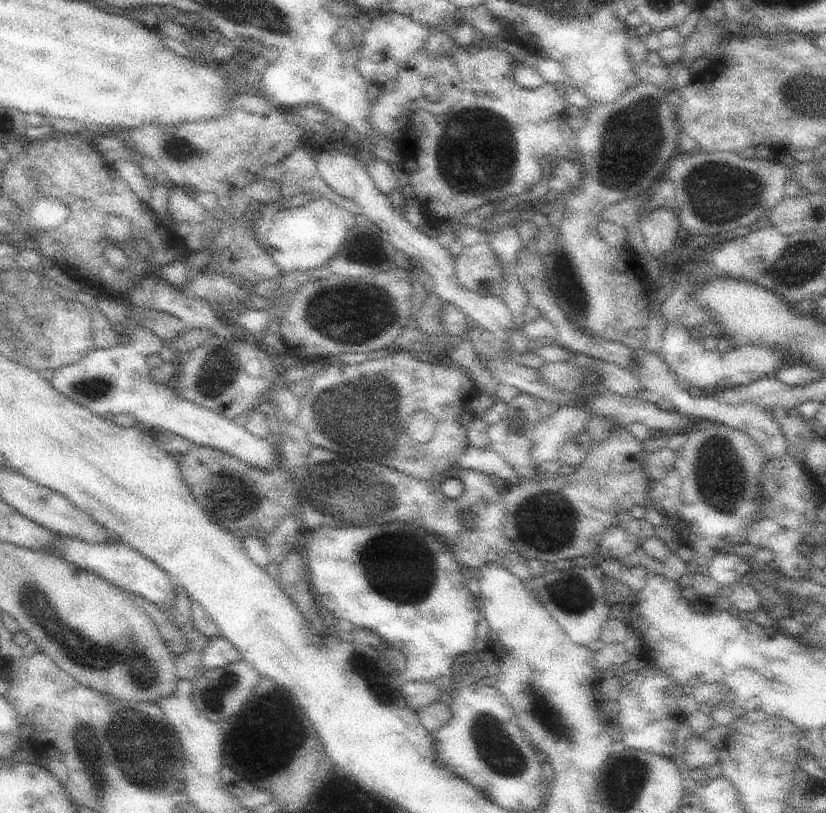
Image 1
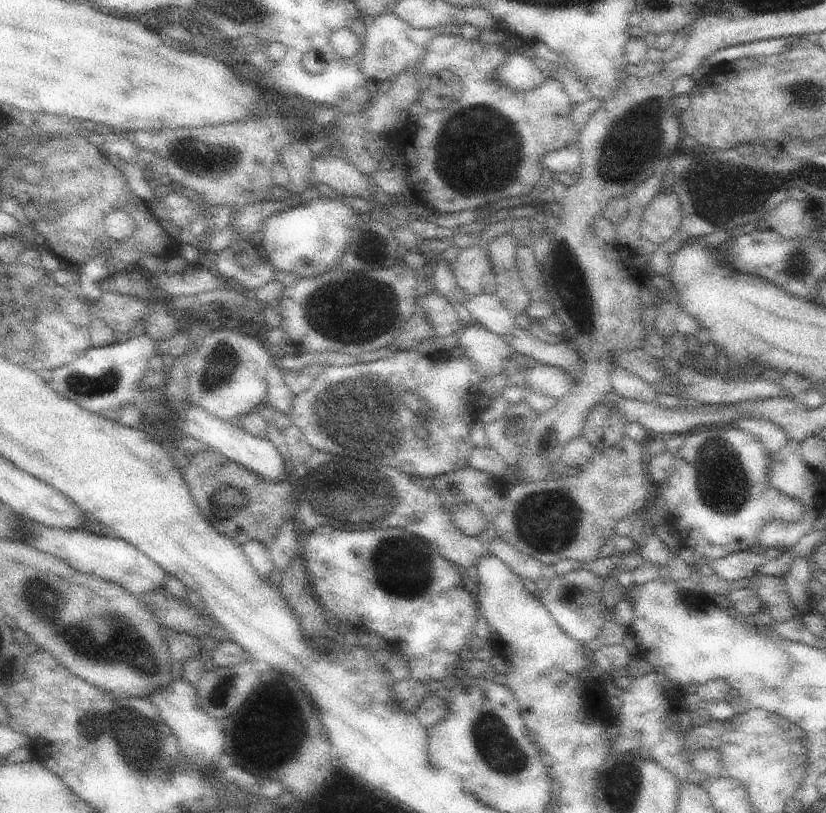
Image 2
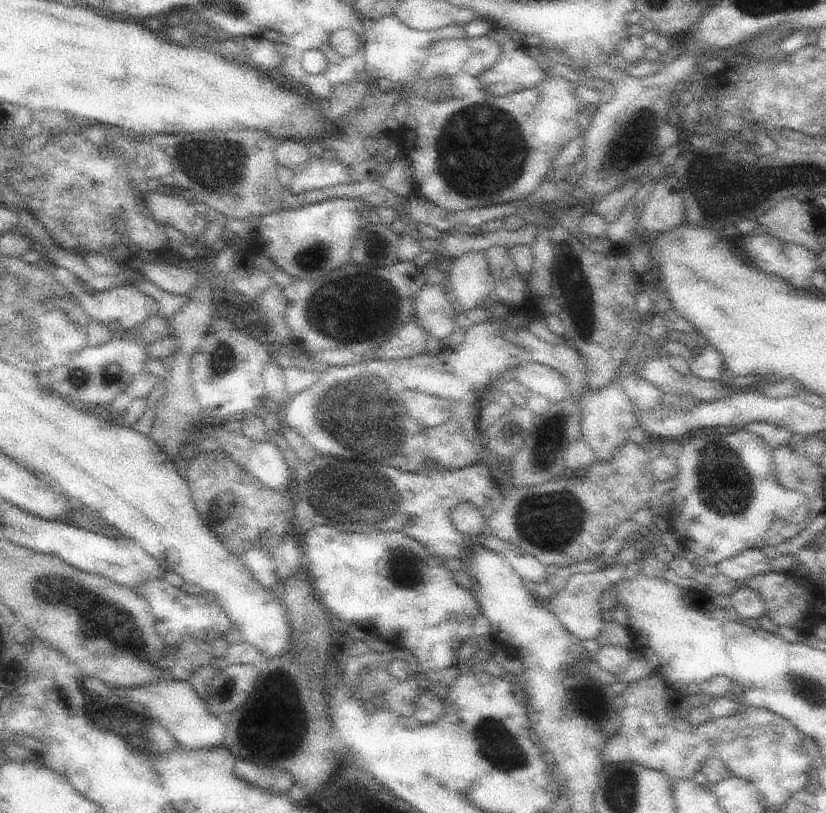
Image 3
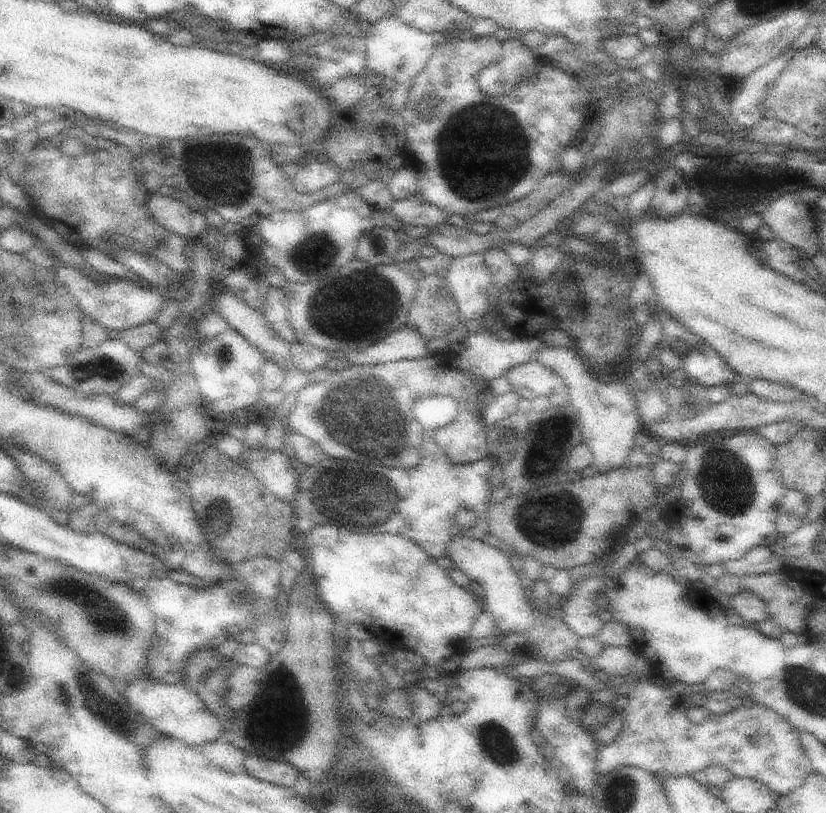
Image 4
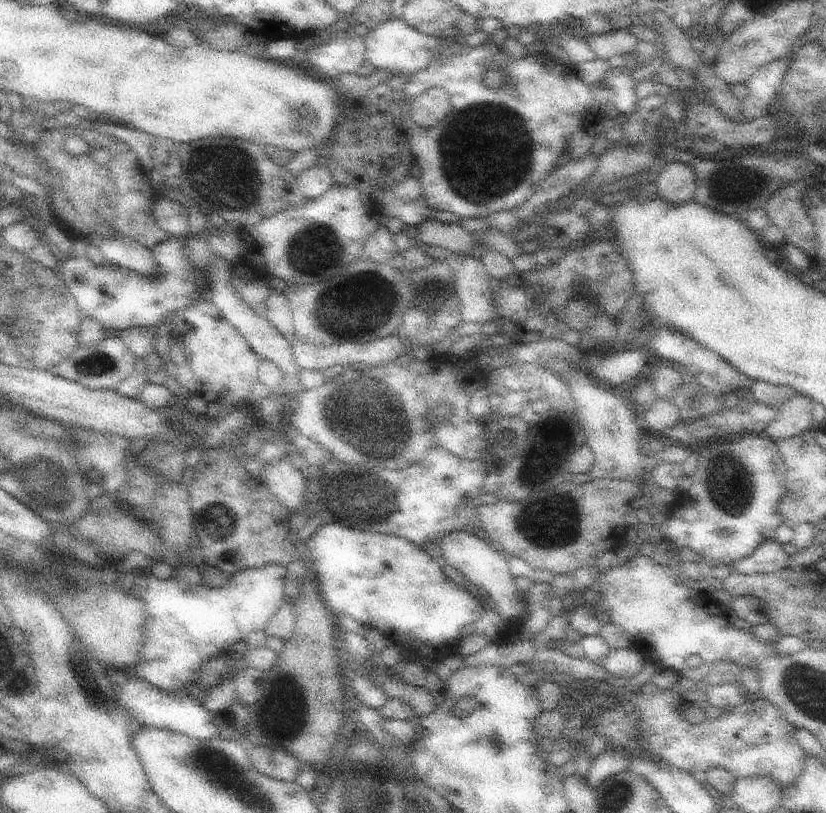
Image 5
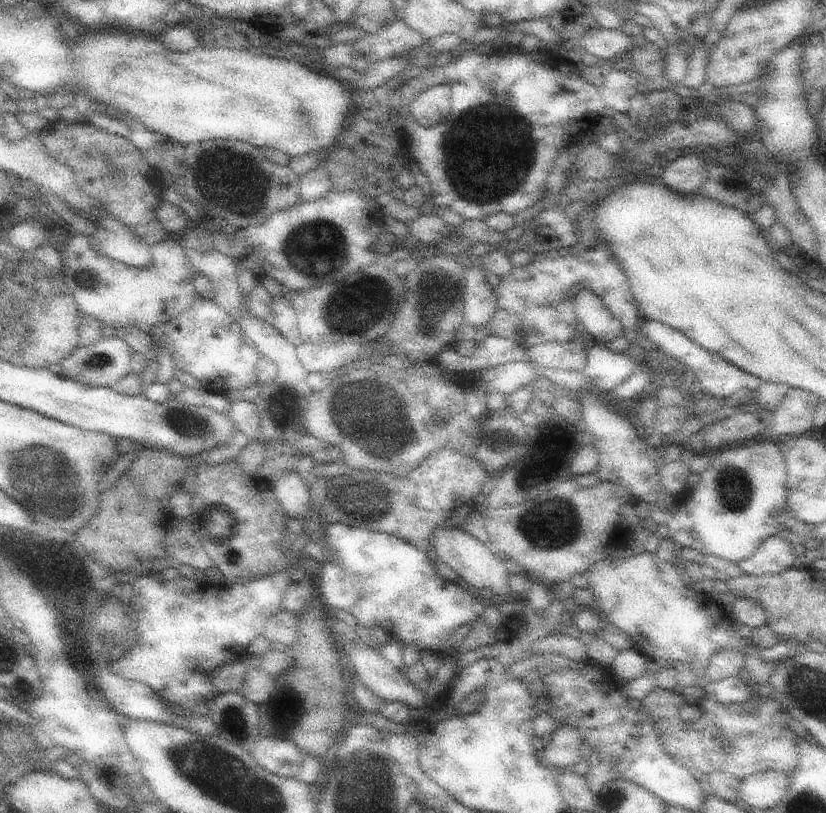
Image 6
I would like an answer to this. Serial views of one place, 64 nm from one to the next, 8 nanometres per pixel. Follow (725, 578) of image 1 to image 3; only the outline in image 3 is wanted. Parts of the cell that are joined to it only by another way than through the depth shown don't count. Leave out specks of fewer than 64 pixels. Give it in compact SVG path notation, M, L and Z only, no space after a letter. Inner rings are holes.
M759 548L747 550L743 554L739 554L737 558L723 560L717 564L719 574L723 574L735 582L745 582L751 576L769 574L769 570L773 570L773 566L777 566L777 564L773 560L769 560Z

